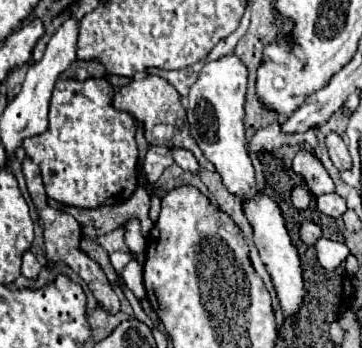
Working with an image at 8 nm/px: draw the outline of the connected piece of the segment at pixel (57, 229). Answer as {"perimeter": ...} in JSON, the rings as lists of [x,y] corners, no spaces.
{"perimeter":[[[25,159],[25,163],[23,163],[23,175],[25,175],[25,181],[27,181],[29,195],[31,195],[33,203],[35,203],[35,207],[37,207],[39,217],[41,217],[43,227],[45,227],[45,253],[47,253],[49,265],[61,265],[61,263],[69,265],[69,267],[89,285],[93,297],[103,305],[103,309],[105,309],[107,313],[111,313],[111,315],[119,313],[119,299],[117,299],[115,291],[111,289],[111,285],[109,285],[109,281],[107,281],[103,269],[99,267],[99,263],[95,263],[95,261],[79,247],[79,245],[81,245],[81,237],[83,237],[83,235],[81,235],[81,225],[79,225],[79,223],[75,221],[75,217],[69,215],[67,211],[49,205],[49,197],[47,197],[47,193],[45,193],[45,185],[43,185],[43,179],[41,179],[41,171],[39,171],[39,167],[37,167],[31,159]]]}

